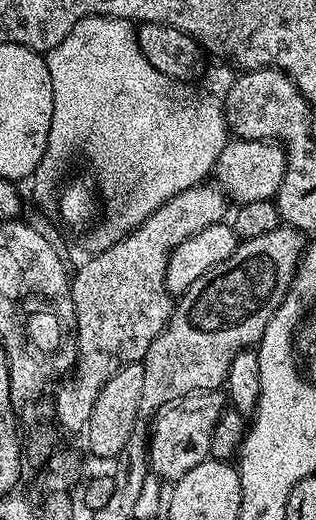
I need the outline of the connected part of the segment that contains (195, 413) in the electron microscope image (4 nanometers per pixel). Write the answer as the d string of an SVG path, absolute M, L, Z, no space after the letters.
M201 391L186 394L169 406L162 407L154 415L155 423L149 433L149 470L160 480L174 484L185 472L208 461L211 453L211 437L215 422L223 415L225 398L218 391Z

